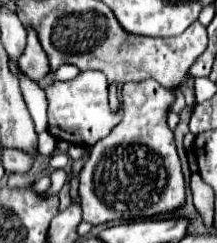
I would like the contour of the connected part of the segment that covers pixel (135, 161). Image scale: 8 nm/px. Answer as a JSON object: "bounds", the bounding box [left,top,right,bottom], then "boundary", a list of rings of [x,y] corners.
{"bounds":[80,79,186,225],"boundary":[[[154,79],[124,83],[122,95],[122,121],[92,147],[92,157],[80,171],[80,207],[82,219],[92,225],[110,221],[144,221],[156,215],[174,213],[186,205],[184,175],[174,145],[174,135],[166,125],[166,111],[174,103],[174,91],[160,87]]]}

